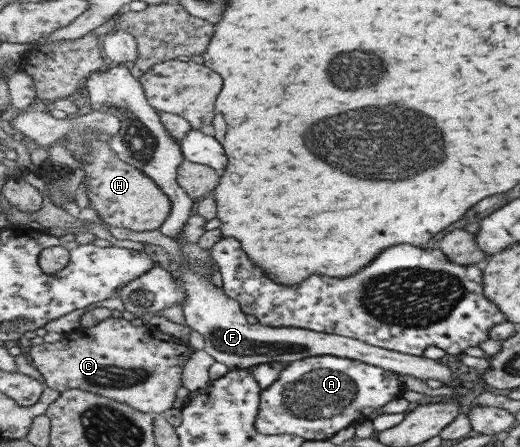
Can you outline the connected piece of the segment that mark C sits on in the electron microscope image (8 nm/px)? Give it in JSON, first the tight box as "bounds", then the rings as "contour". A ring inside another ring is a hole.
{"bounds":[26,317,195,415],"contour":[[[116,317],[106,319],[94,328],[80,327],[64,335],[56,343],[42,343],[42,345],[29,345],[29,347],[26,356],[45,379],[47,387],[59,392],[70,389],[91,391],[152,415],[160,415],[163,411],[172,409],[178,387],[184,387],[182,379],[184,366],[195,352],[191,343],[186,344],[181,340],[165,337],[158,329],[147,323],[134,326],[130,320],[116,319]]]}

